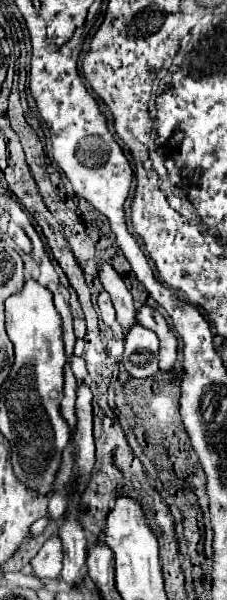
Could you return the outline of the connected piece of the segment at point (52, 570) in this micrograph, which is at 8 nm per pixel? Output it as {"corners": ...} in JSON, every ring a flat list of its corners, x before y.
{"corners":[[54,535,41,547,41,551,33,557,31,567,33,575,39,579,57,579,62,570,63,548,59,536]]}

